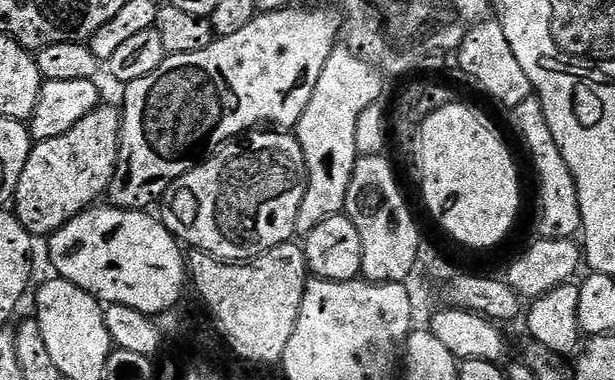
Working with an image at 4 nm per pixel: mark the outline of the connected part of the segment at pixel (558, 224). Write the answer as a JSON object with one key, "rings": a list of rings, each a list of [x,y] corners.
{"rings":[[[531,96],[524,100],[524,104],[513,107],[514,126],[534,161],[534,170],[538,173],[538,202],[542,205],[542,215],[538,218],[538,238],[574,238],[581,231],[582,217],[580,216],[580,200],[576,192],[576,180],[564,162],[564,156],[560,156],[560,148],[556,148],[556,140],[552,136],[552,128],[548,128],[548,116],[544,116],[544,108],[537,96]]]}

